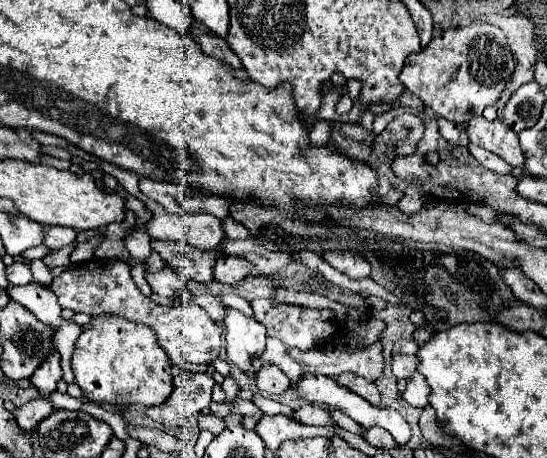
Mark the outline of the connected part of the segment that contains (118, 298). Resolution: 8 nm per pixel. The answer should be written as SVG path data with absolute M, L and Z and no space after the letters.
M93 259L81 265L69 265L59 277L53 279L51 291L57 295L63 309L81 311L87 315L113 313L129 321L151 327L157 333L159 345L167 351L175 367L183 365L209 365L219 357L221 329L197 305L157 305L139 291L129 273L129 263L119 259Z

